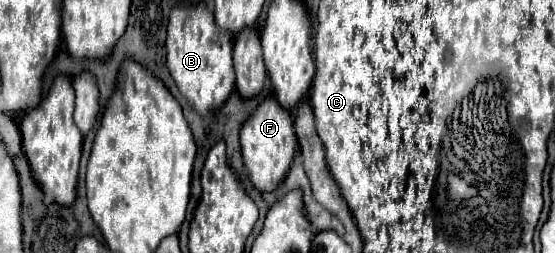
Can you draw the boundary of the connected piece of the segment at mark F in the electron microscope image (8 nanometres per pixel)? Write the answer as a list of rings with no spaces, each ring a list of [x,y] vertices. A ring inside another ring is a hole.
[[[265,97],[257,105],[257,109],[247,117],[247,121],[241,125],[239,137],[241,137],[241,153],[243,153],[245,169],[249,173],[251,183],[261,193],[273,191],[287,175],[287,169],[297,151],[297,137],[293,131],[291,113],[283,109],[275,97]]]

